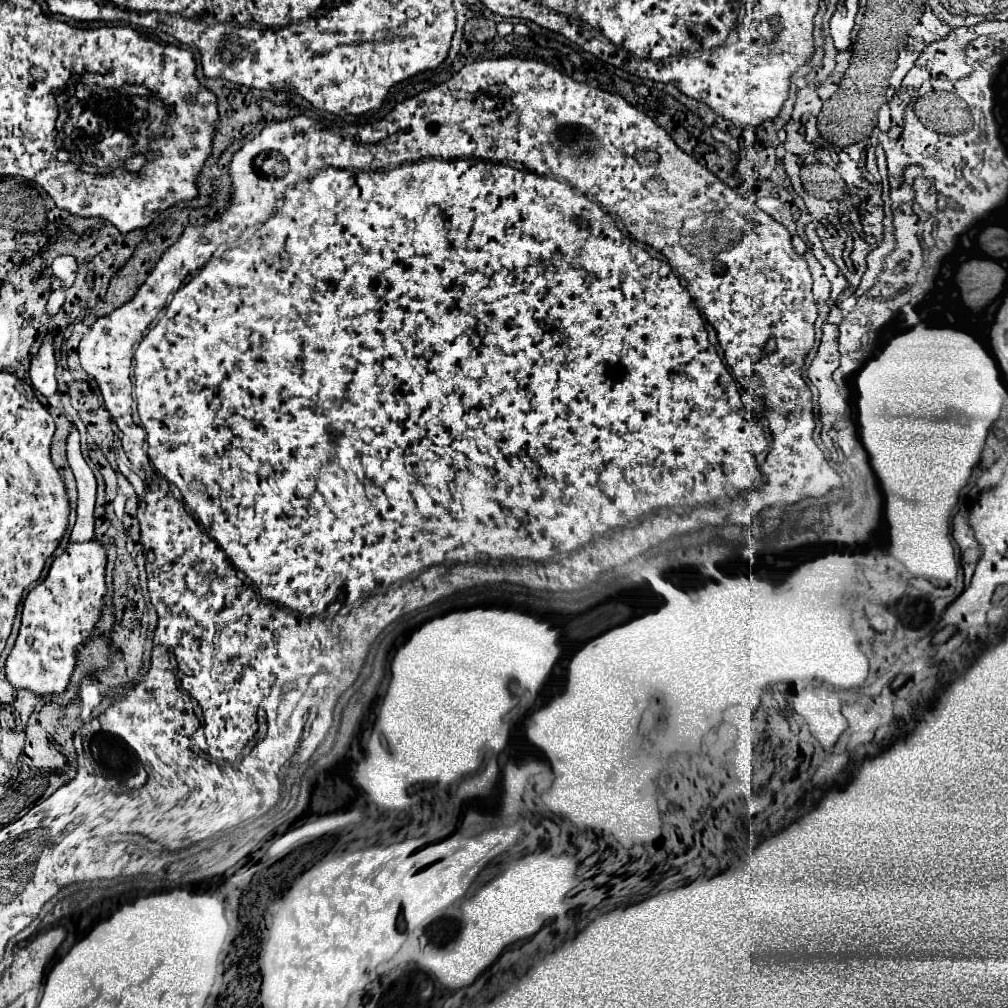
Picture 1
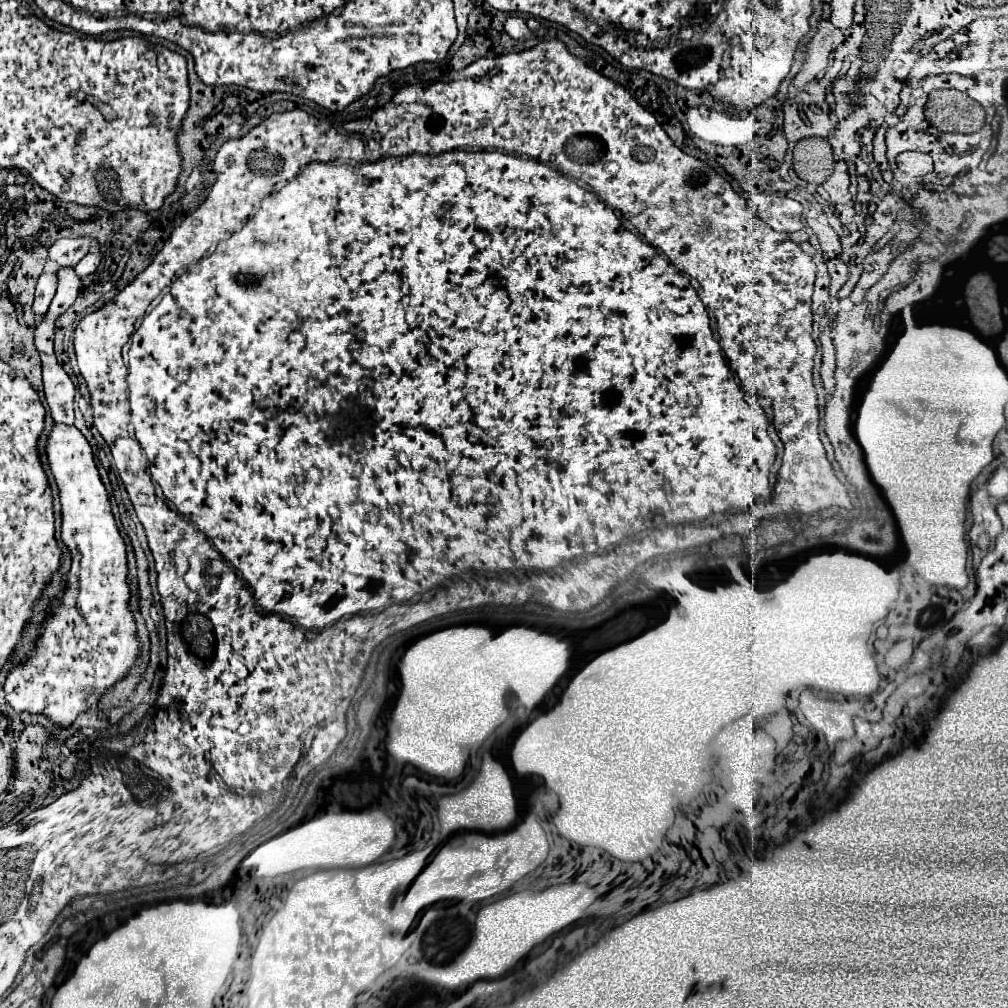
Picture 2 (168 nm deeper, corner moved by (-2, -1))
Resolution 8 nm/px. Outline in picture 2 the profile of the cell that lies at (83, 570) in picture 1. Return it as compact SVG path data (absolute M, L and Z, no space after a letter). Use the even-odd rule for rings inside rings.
M55 424L47 436L47 462L53 472L55 484L59 488L61 516L63 528L61 538L71 552L73 564L69 572L69 586L63 594L61 604L51 606L51 616L47 618L47 626L41 632L37 642L37 650L29 662L17 666L9 672L5 680L5 700L15 712L43 714L53 724L61 728L69 728L79 714L89 710L91 702L99 702L101 694L123 680L131 668L141 662L141 642L137 638L135 618L129 610L129 568L127 568L127 552L125 542L117 530L115 518L111 514L111 504L107 490L101 482L93 450L87 438L75 428L67 424Z

